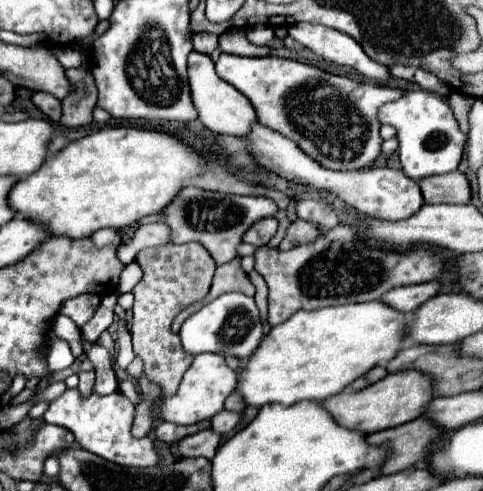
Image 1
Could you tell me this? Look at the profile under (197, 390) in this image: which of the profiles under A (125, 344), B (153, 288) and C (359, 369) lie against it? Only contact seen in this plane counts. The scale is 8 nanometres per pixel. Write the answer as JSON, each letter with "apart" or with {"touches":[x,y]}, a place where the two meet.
{"A":"apart","B":{"touches":[180,380]},"C":{"touches":[236,381]}}

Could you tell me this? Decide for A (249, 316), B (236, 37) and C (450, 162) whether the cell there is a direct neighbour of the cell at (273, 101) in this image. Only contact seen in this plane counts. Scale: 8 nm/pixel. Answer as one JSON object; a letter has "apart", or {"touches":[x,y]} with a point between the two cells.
{"A":"apart","B":{"touches":[245,56]},"C":{"touches":[384,104]}}

